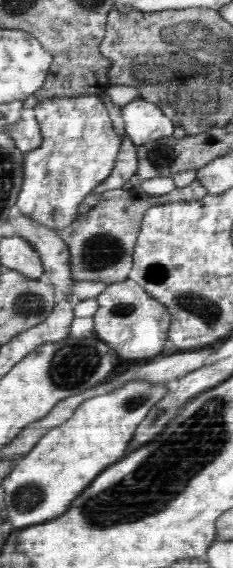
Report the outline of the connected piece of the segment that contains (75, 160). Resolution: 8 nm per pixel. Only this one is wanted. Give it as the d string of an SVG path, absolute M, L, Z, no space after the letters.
M96 95L41 100L34 110L43 142L23 157L23 183L16 205L38 224L60 232L76 222L82 200L110 177L121 149L121 136L114 132L108 110Z

